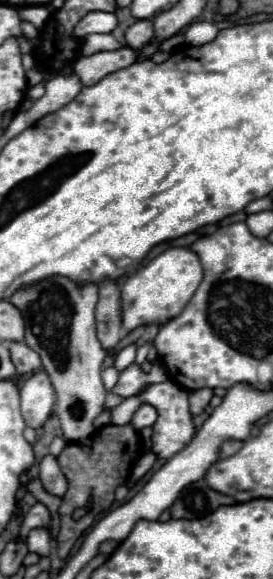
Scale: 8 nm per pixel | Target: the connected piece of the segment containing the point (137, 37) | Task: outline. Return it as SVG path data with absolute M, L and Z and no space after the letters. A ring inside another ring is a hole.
M137 20L125 32L125 40L127 40L127 46L131 50L139 50L143 44L147 44L151 40L151 36L153 36L151 20Z

